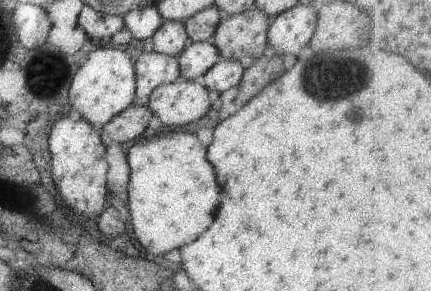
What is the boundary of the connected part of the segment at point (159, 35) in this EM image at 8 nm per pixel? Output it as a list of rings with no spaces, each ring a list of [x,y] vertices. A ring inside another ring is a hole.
[[[164,20],[155,30],[153,36],[150,37],[153,43],[153,51],[177,57],[185,48],[188,36],[183,28],[182,21]]]

